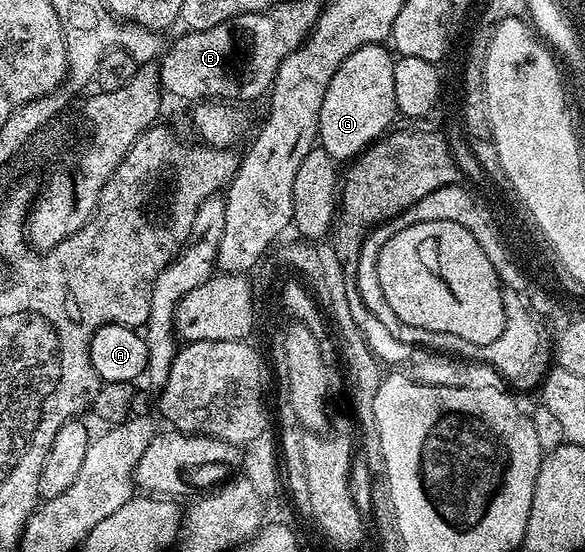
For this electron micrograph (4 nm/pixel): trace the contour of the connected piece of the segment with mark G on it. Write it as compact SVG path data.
M372 44L355 50L335 70L335 78L331 78L327 94L323 94L317 127L320 147L327 150L334 162L352 160L390 131L389 123L398 115L393 62L394 57L385 44Z

